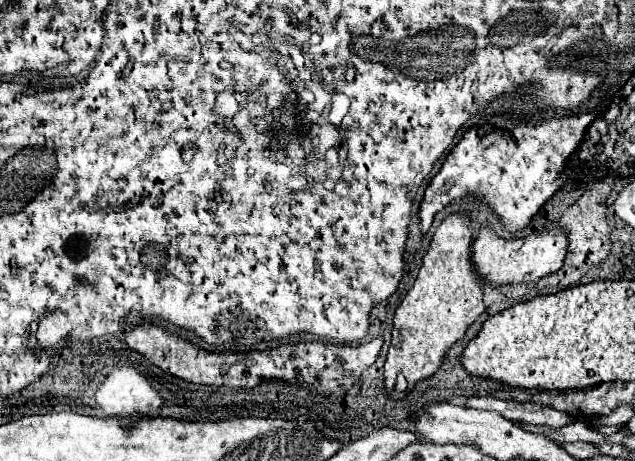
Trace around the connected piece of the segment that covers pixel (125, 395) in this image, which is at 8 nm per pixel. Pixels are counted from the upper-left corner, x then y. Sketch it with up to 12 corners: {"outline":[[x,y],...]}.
{"outline":[[118,367],[98,387],[110,417],[152,417],[164,399],[146,375]]}

